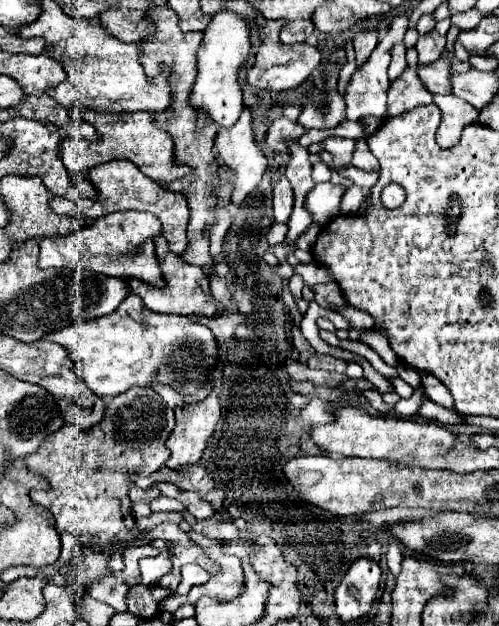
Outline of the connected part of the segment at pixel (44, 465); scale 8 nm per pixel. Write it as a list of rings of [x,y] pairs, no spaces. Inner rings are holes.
[[[131,388],[107,404],[105,418],[89,428],[81,430],[73,424],[65,424],[59,432],[47,436],[43,446],[25,458],[25,466],[31,472],[37,472],[45,482],[47,490],[31,490],[29,496],[33,504],[43,506],[55,518],[55,528],[61,536],[61,552],[63,552],[63,536],[69,534],[75,538],[76,545],[85,544],[79,536],[95,536],[95,544],[103,550],[117,542],[129,540],[151,540],[161,538],[169,546],[173,570],[159,578],[157,586],[175,592],[181,582],[179,568],[183,564],[199,564],[211,576],[219,572],[219,564],[205,556],[203,548],[195,544],[177,524],[165,522],[155,526],[151,532],[143,534],[131,516],[131,500],[125,496],[125,484],[129,476],[151,476],[159,470],[169,458],[169,450],[165,448],[165,440],[175,426],[173,410],[159,398],[159,394],[151,388]],[[103,466],[103,470],[97,470]]]

